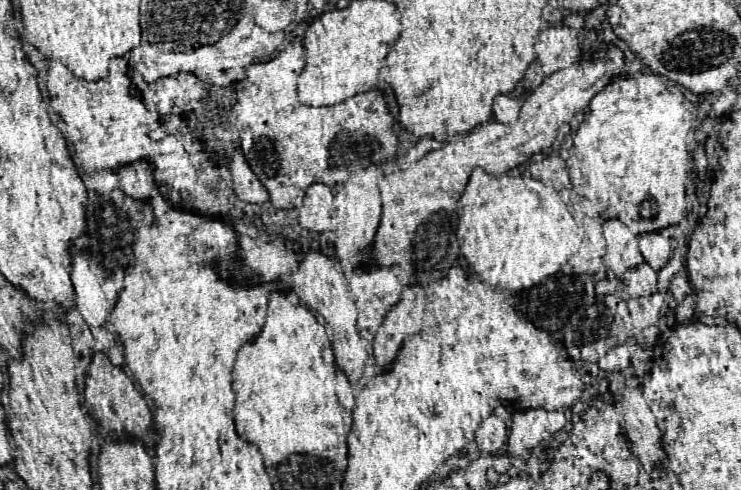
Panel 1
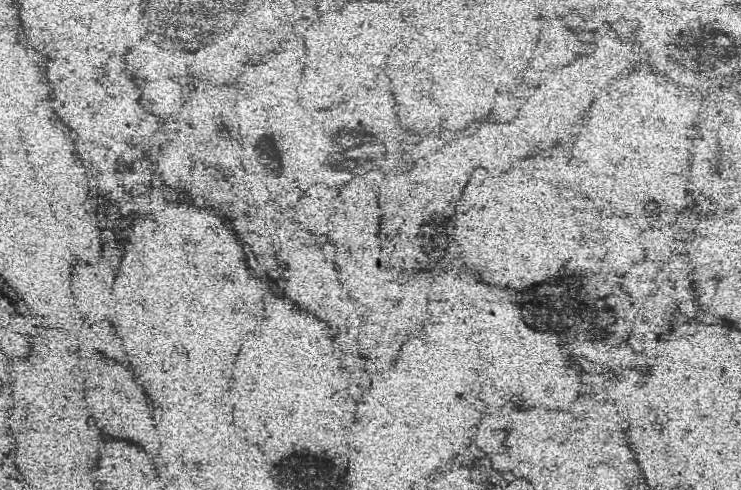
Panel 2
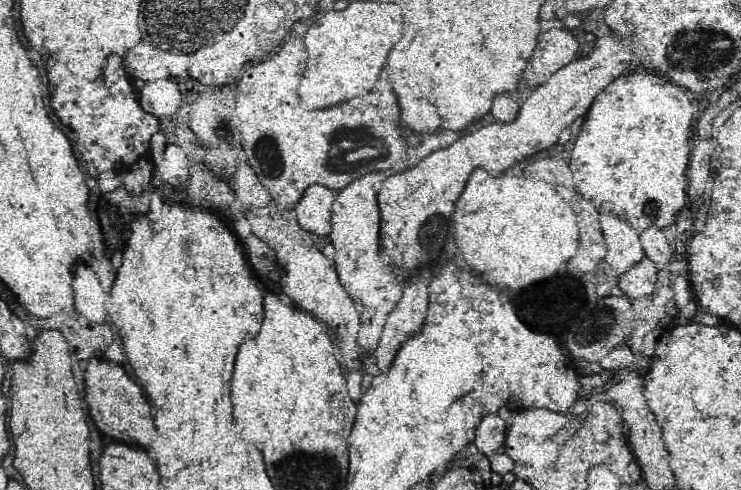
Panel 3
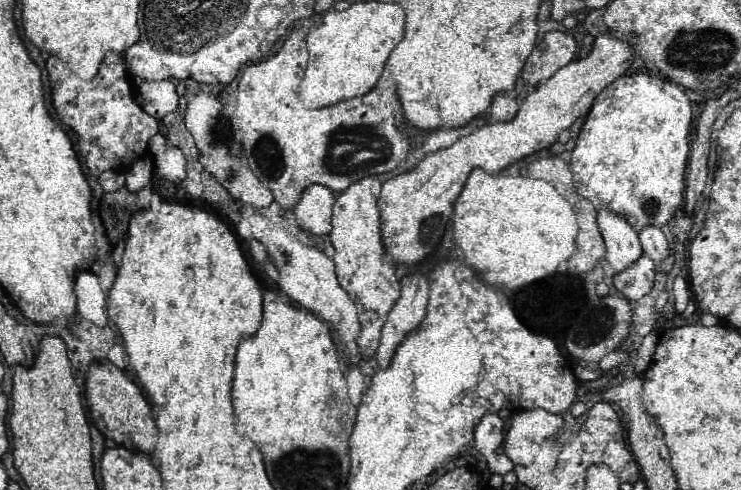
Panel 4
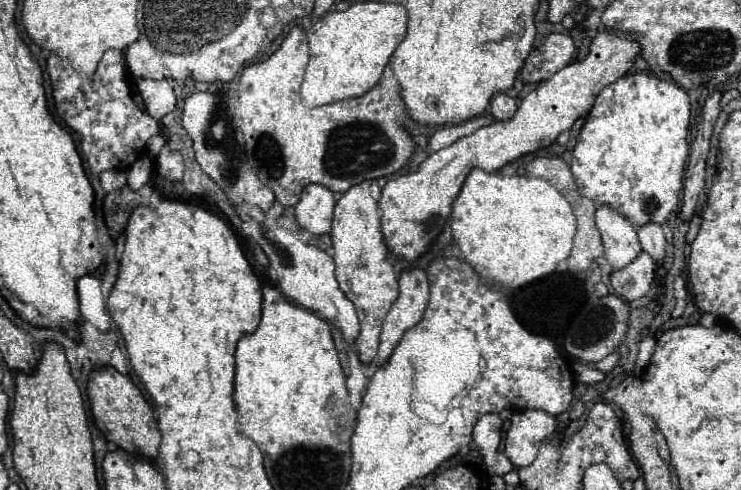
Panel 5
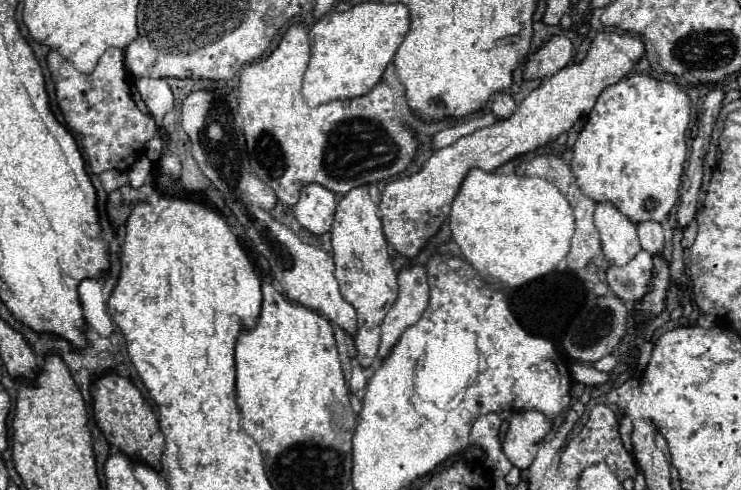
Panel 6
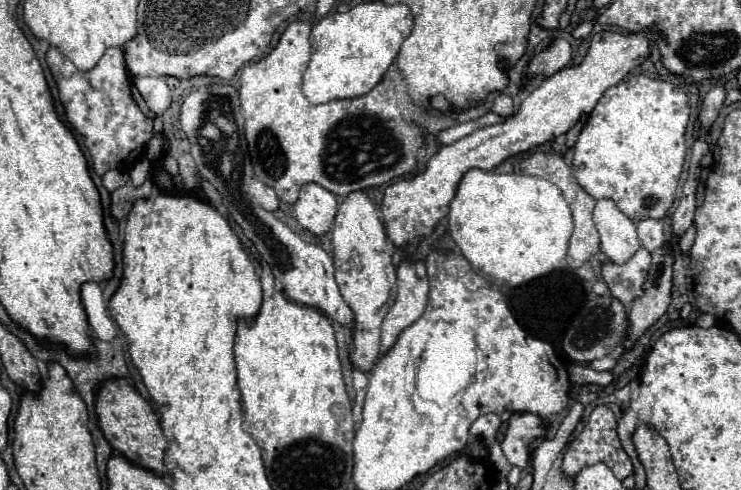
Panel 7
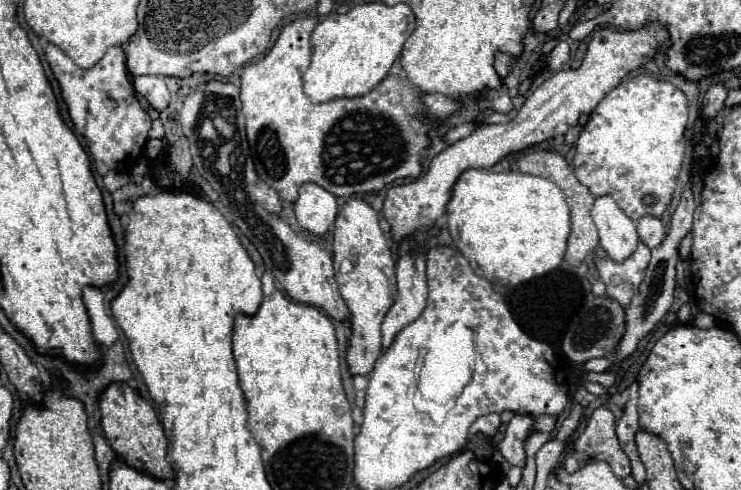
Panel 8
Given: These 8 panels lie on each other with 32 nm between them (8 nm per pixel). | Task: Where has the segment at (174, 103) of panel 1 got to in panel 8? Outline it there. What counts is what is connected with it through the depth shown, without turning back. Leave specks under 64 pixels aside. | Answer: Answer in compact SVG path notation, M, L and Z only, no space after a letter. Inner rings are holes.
M136 76L134 88L138 94L142 94L156 110L162 110L170 102L170 92L166 88L166 82L162 76Z

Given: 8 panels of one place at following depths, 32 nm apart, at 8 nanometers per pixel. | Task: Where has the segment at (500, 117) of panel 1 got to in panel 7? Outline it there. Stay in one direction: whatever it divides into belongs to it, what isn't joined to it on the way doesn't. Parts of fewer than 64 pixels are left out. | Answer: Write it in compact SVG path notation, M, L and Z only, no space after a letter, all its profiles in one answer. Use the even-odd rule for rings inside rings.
M500 92L500 94L494 98L494 102L492 102L492 112L502 114L502 116L510 116L512 110L514 110L512 98L510 98L506 92Z

